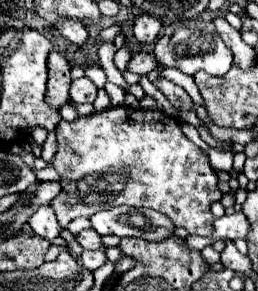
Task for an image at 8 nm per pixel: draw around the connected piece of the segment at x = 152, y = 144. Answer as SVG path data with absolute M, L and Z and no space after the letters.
M118 105L102 113L78 117L72 123L60 121L56 127L56 143L58 149L54 153L52 167L62 177L62 193L52 203L64 203L64 223L60 221L62 227L66 227L76 217L90 217L94 213L96 201L96 211L116 205L130 205L136 209L148 207L164 213L176 227L184 227L190 235L214 235L214 215L210 205L222 197L218 191L218 175L204 151L200 151L200 147L196 147L182 133L178 119L164 113L156 113L156 117L152 117L150 109Z

